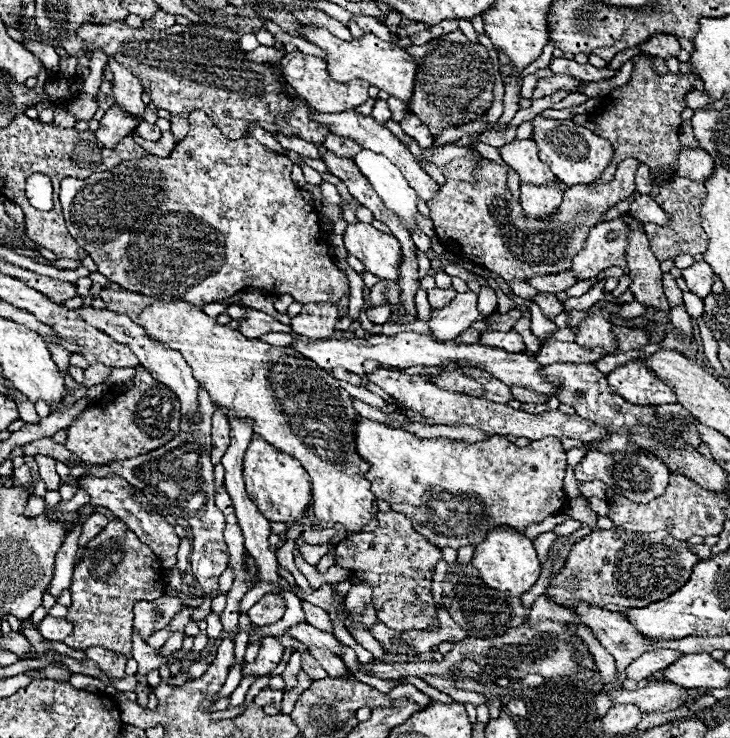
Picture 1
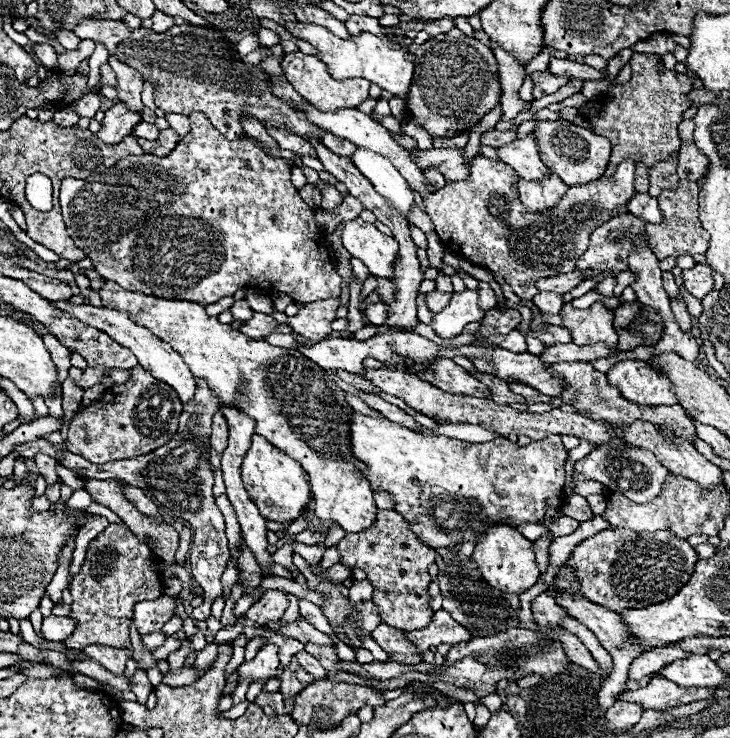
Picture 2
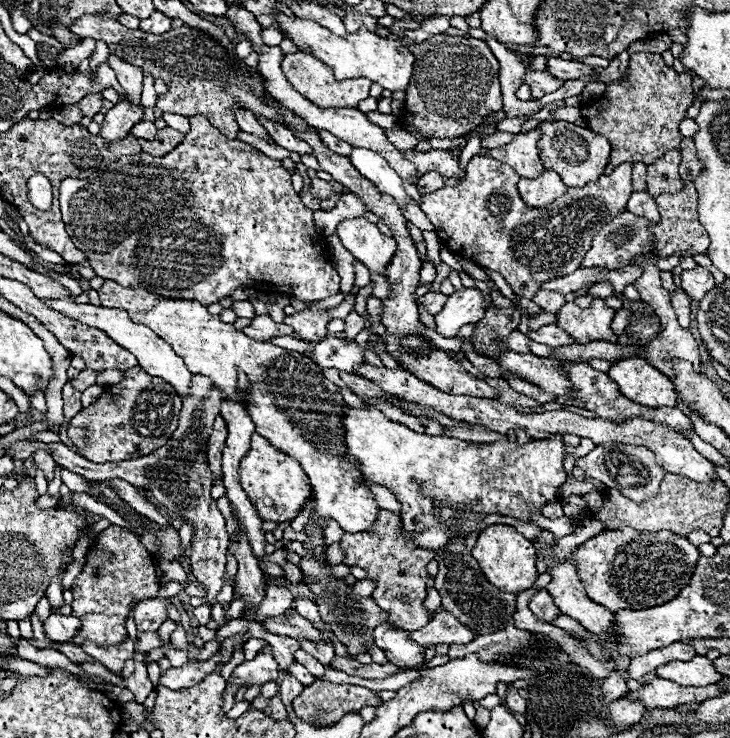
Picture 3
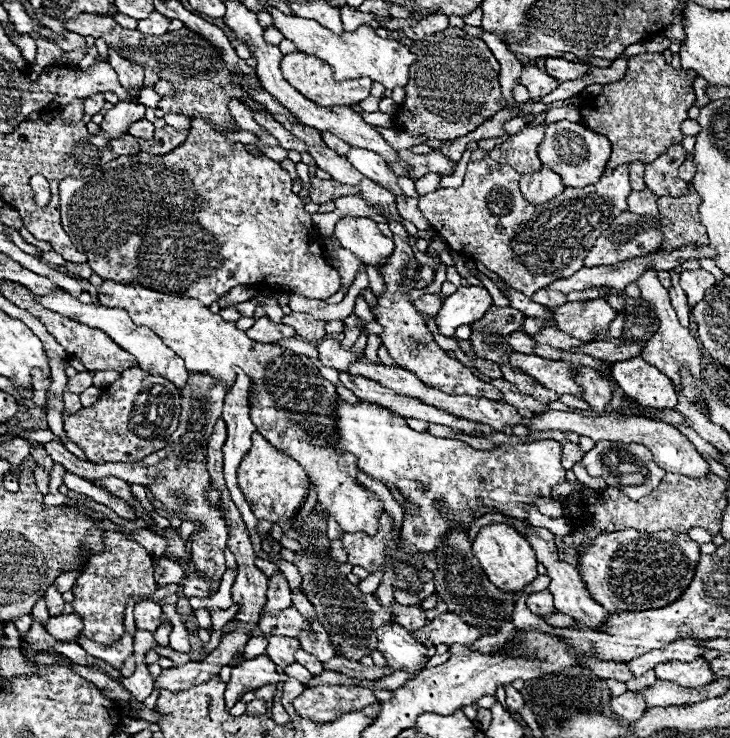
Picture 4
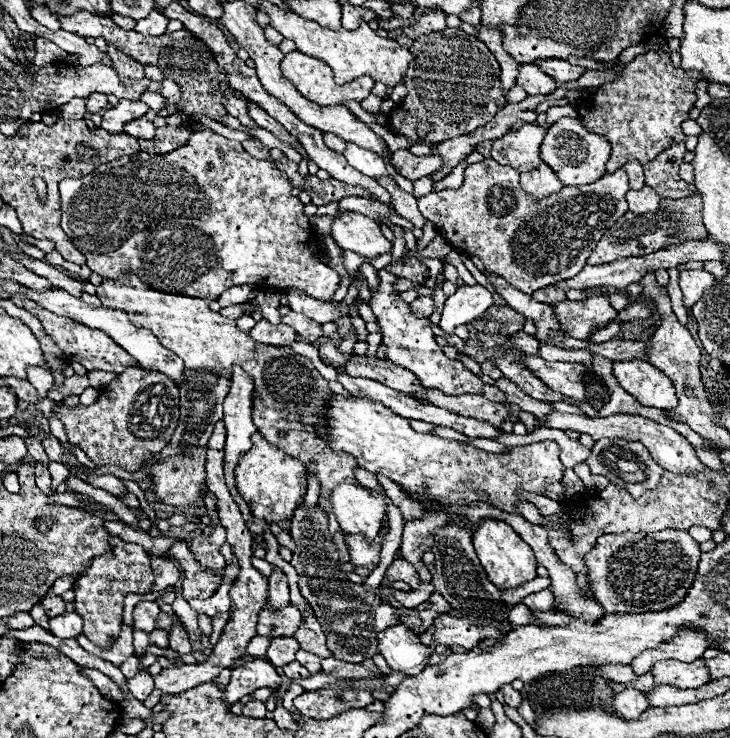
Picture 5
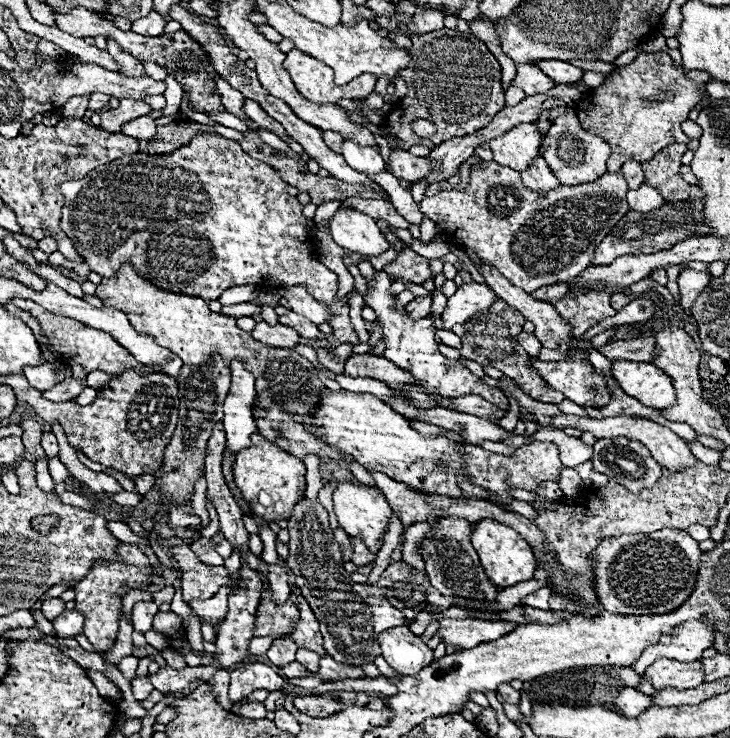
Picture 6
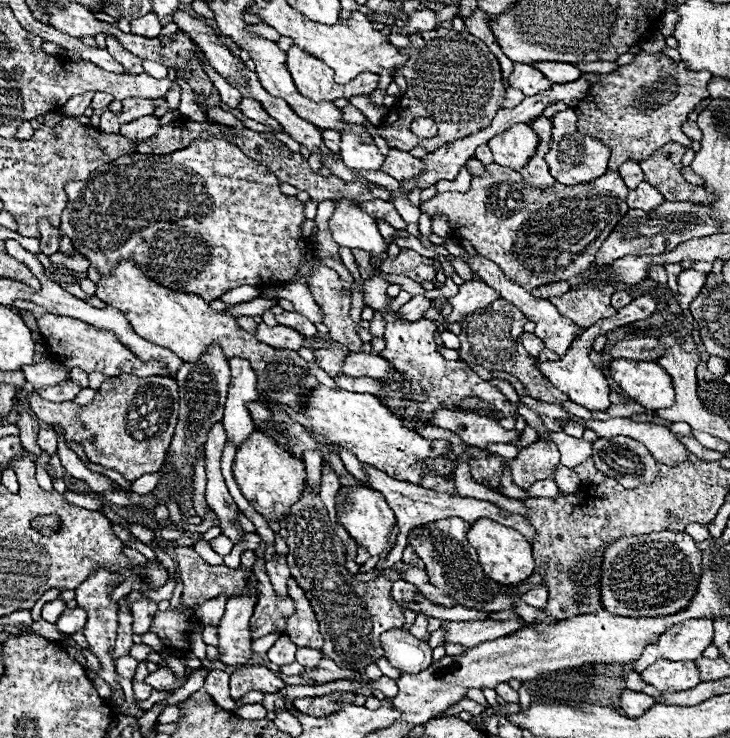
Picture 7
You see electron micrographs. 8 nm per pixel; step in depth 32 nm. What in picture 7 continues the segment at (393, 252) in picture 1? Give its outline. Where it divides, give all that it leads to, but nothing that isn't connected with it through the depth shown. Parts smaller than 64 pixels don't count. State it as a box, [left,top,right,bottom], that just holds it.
[328,200,386,254]

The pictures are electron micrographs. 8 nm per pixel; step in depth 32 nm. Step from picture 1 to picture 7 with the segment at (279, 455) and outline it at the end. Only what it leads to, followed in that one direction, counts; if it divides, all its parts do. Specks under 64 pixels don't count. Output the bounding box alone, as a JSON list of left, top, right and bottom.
[232,432,306,520]

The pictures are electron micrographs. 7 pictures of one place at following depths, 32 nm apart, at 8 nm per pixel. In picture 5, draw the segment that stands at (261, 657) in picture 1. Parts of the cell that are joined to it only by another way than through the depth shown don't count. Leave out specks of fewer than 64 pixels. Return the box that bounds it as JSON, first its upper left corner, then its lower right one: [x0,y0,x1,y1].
[226,660,282,704]

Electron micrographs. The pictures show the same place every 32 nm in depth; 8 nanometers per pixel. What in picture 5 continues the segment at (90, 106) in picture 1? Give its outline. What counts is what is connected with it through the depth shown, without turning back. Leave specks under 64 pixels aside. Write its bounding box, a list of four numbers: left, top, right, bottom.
[86,94,108,114]

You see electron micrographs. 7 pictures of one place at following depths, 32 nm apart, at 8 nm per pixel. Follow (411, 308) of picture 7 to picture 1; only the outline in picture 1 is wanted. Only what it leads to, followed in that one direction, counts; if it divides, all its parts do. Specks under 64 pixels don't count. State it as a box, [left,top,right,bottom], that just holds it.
[428,288,456,308]

